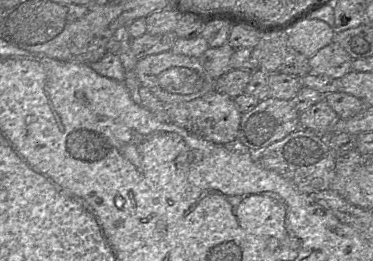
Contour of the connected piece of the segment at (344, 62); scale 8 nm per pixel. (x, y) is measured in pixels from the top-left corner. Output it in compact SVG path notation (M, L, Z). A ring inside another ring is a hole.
M332 41L309 58L310 74L341 79L353 70L353 59Z

